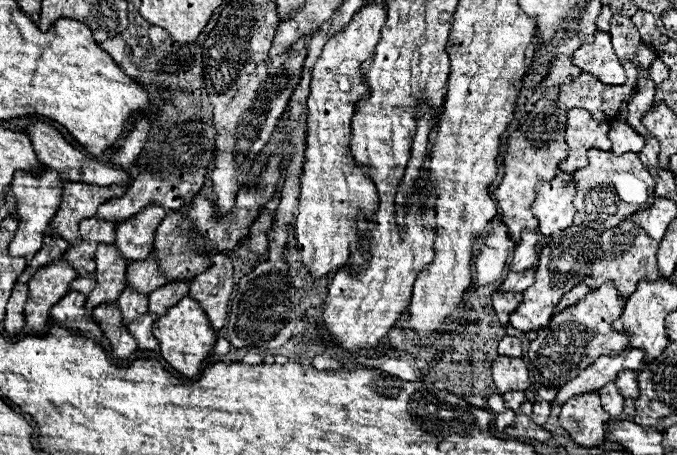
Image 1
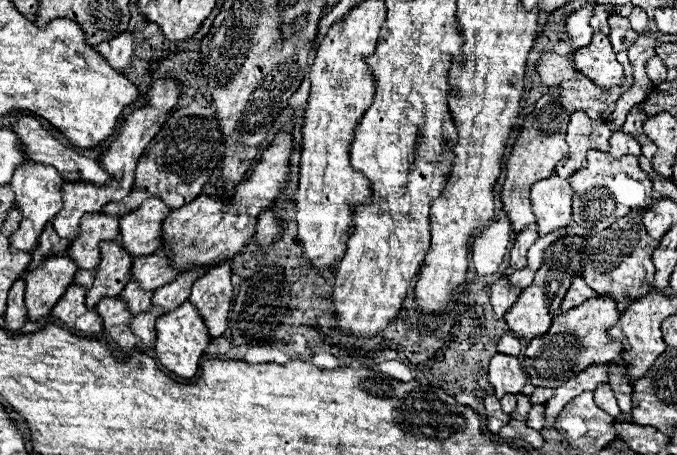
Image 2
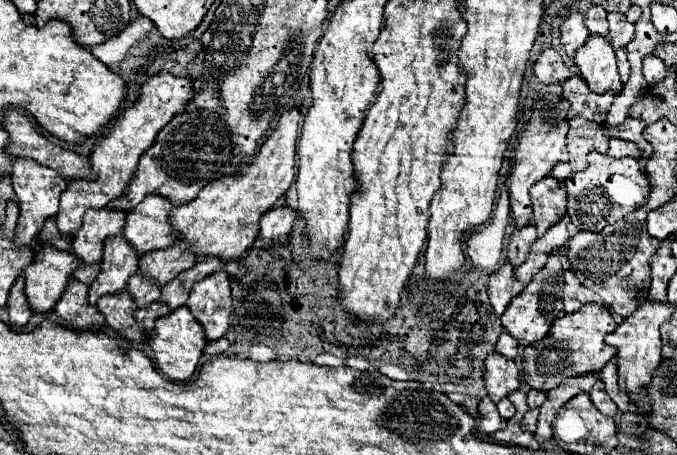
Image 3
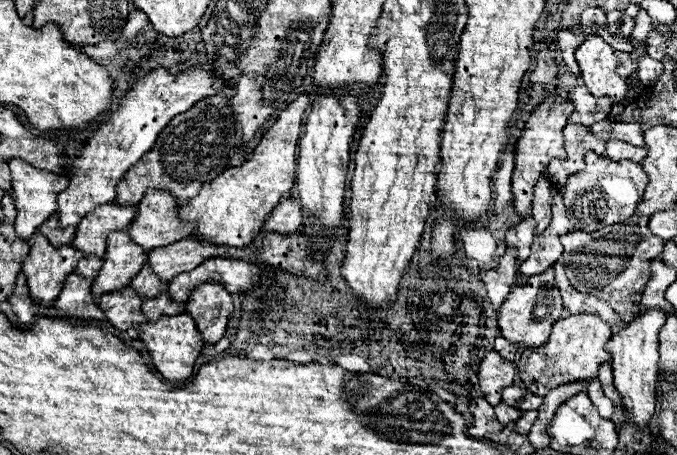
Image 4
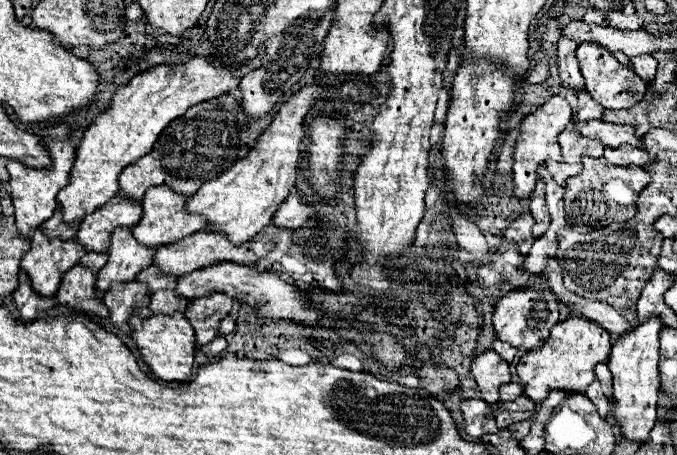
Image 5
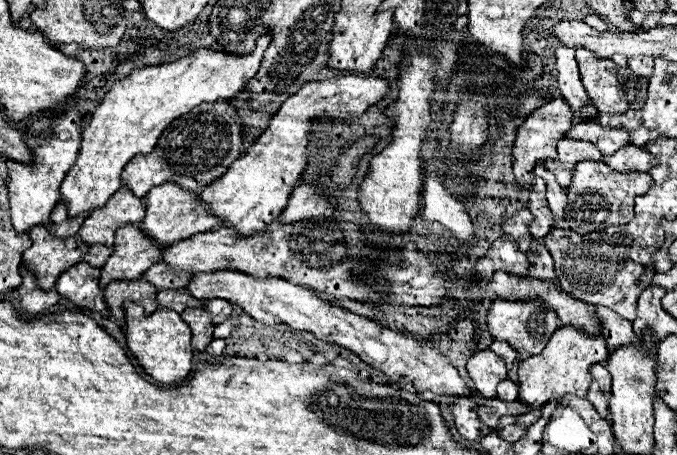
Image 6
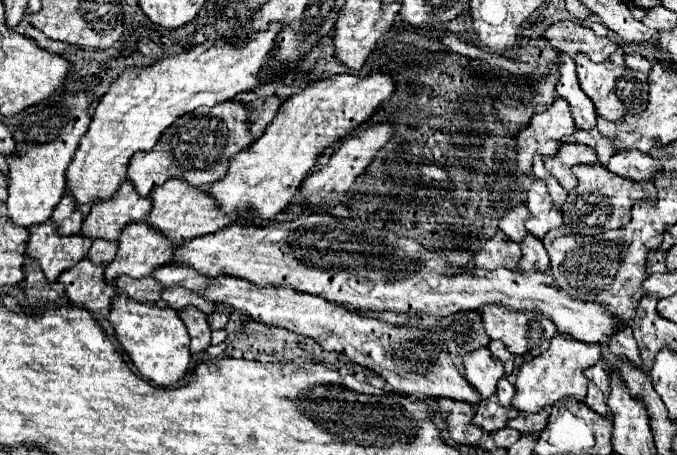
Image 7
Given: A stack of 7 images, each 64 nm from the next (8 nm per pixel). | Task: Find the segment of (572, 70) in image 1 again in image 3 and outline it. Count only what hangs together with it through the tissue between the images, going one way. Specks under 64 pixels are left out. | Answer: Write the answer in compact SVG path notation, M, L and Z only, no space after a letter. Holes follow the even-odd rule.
M548 48L540 54L540 58L536 60L534 64L534 74L538 76L540 82L544 84L556 84L556 82L562 82L562 80L568 80L568 76L572 76L570 72L570 66L564 62L564 58Z

